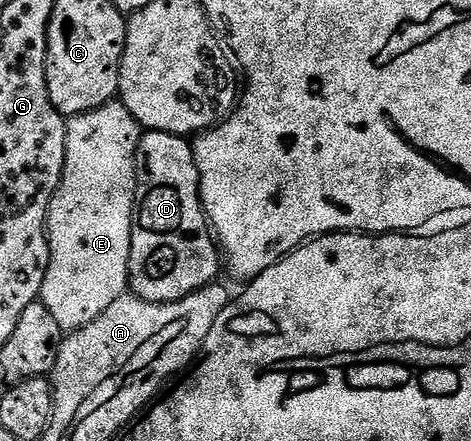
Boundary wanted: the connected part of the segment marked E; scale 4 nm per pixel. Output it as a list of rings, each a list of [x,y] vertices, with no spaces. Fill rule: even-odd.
[[[115,100],[96,108],[92,112],[75,114],[66,123],[66,159],[64,160],[64,172],[58,185],[58,191],[50,201],[50,214],[46,218],[46,233],[50,236],[50,263],[44,276],[44,284],[40,300],[56,316],[56,324],[60,324],[63,332],[73,332],[92,324],[100,317],[116,300],[120,300],[122,294],[127,293],[130,284],[130,249],[132,248],[132,232],[136,217],[136,195],[138,192],[138,145],[144,131],[138,122],[128,112],[128,108],[120,100]]]

